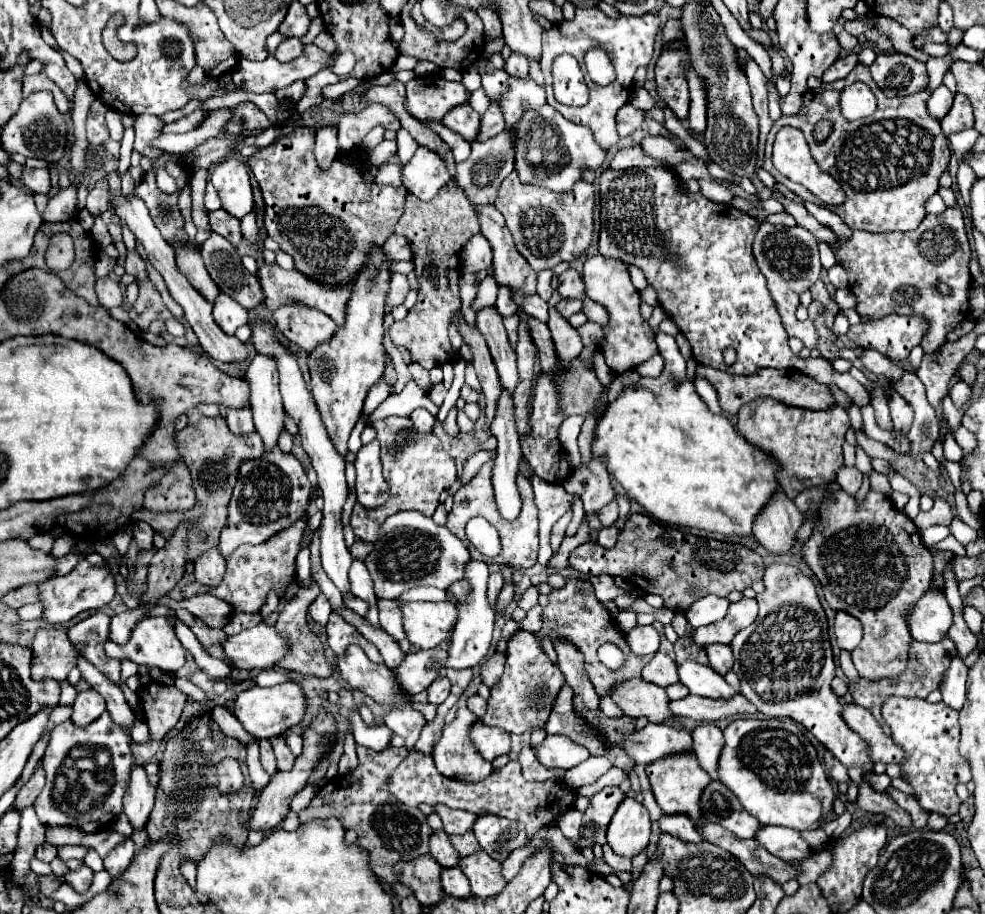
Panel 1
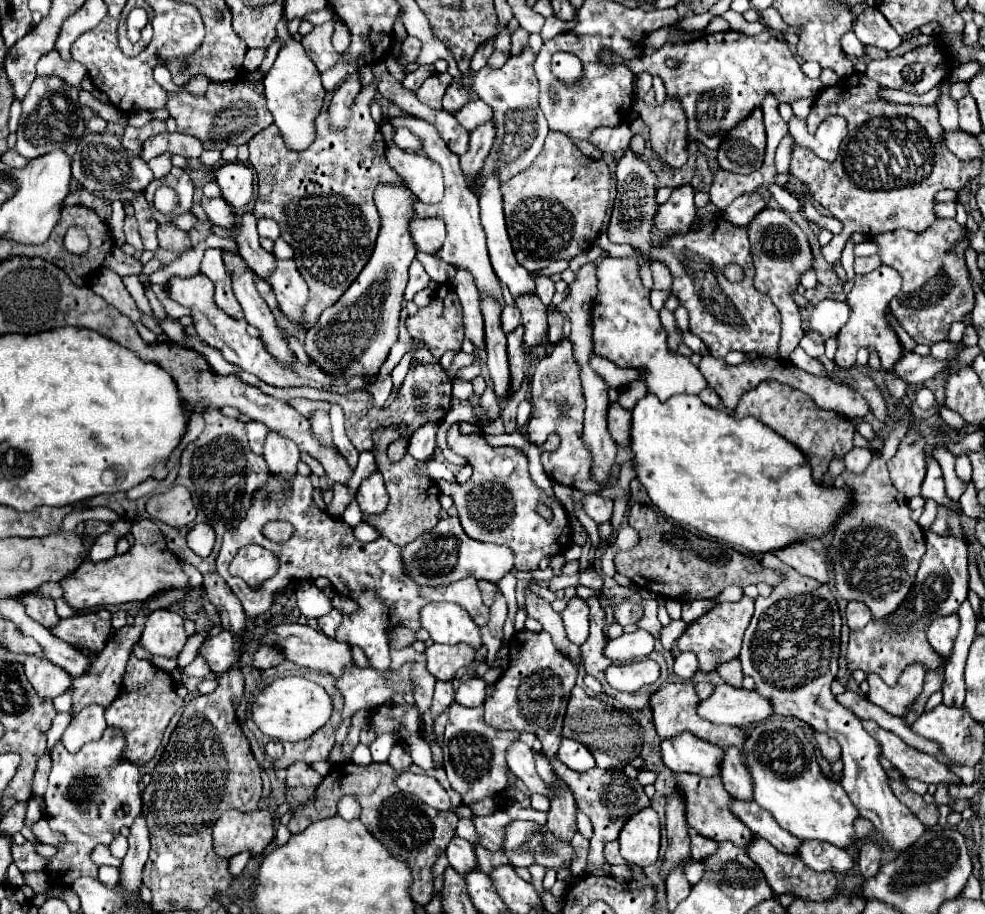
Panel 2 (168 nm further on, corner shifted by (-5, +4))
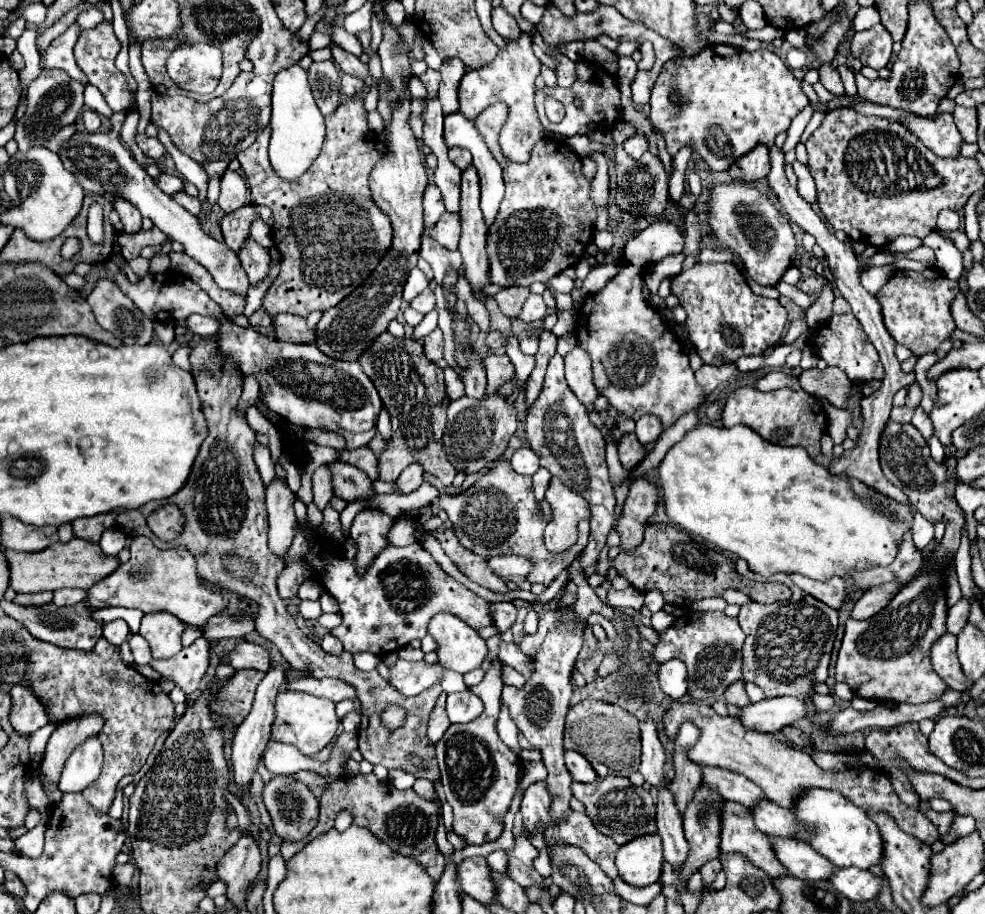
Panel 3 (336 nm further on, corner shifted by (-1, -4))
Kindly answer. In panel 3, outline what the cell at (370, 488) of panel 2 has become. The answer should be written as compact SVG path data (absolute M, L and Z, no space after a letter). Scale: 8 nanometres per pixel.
M362 509L354 517L354 523L350 527L350 537L358 545L358 555L356 555L358 573L364 573L368 561L372 561L372 557L376 557L376 553L380 553L380 549L388 545L386 533L392 527L392 523L394 519L380 509Z

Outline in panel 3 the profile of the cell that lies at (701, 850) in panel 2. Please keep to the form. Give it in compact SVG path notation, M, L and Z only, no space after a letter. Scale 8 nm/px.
M716 857L716 859L712 859L712 861L708 861L708 863L704 863L704 865L700 867L700 875L702 875L704 885L712 883L712 881L716 879L716 875L720 873L720 869L722 869L722 863L720 863L720 859L718 859L718 857Z

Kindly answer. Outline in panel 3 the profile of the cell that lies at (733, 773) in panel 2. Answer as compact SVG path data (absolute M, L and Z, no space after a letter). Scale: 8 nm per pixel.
M760 799L752 809L754 825L766 833L766 835L778 835L778 837L794 837L794 817L788 809L774 805L768 799Z

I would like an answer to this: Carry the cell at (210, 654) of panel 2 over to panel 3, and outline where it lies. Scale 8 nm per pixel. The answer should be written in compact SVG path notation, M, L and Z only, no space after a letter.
M200 637L190 647L184 647L176 657L170 659L154 659L150 663L162 677L172 679L182 687L186 695L194 693L210 667L210 643Z

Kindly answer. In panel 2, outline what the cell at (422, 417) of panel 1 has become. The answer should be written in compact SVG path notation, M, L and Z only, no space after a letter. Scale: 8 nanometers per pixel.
M426 423L426 425L422 425L422 427L414 433L412 443L410 443L410 447L408 447L408 453L410 453L416 461L426 461L426 459L434 453L438 427L440 427L440 423Z

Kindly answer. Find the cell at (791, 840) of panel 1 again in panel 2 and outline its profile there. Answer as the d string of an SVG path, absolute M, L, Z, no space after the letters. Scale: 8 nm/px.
M802 841L798 855L814 871L832 871L836 875L848 875L854 871L854 859L848 851L822 841Z

